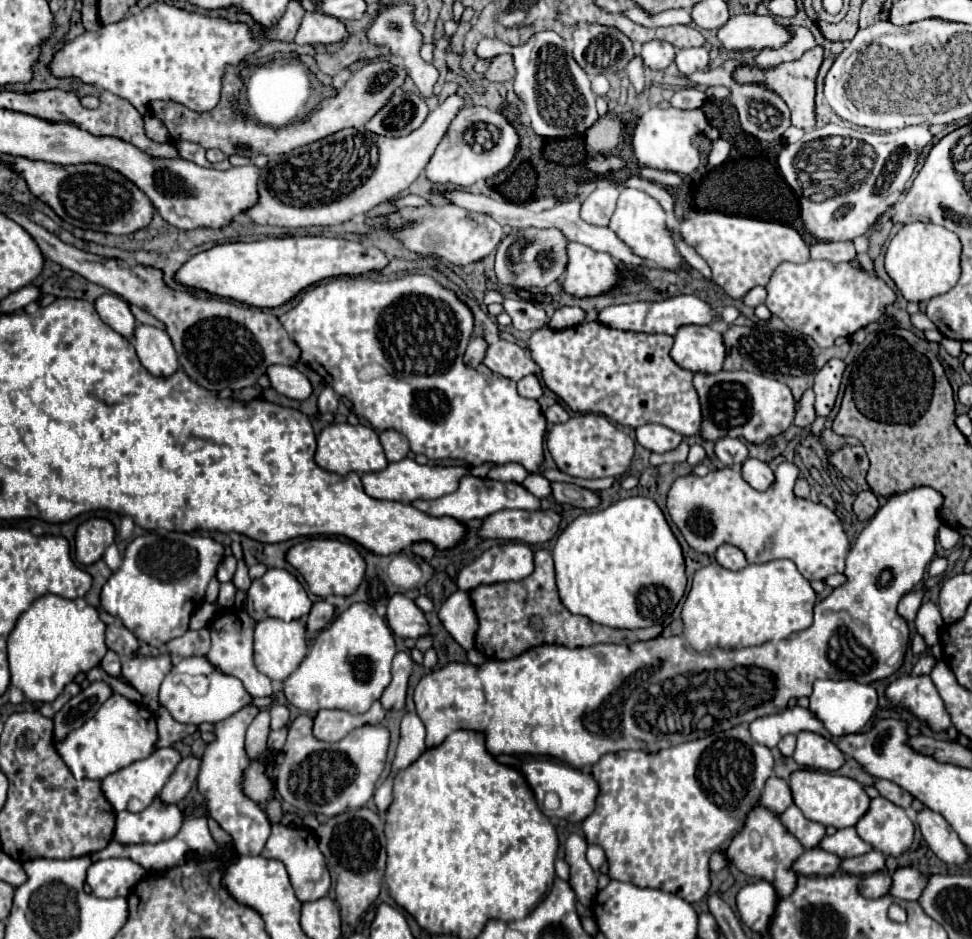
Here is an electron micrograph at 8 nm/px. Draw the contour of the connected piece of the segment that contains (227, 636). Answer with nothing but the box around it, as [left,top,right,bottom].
[207,610,273,696]

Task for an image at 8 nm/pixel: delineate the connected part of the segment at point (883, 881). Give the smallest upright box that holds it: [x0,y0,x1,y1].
[861,870,893,898]

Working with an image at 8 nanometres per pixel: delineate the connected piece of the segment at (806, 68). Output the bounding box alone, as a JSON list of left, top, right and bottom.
[733,46,823,130]

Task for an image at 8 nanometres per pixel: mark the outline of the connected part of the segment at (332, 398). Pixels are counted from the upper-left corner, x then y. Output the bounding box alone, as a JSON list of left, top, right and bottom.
[317,386,337,412]

